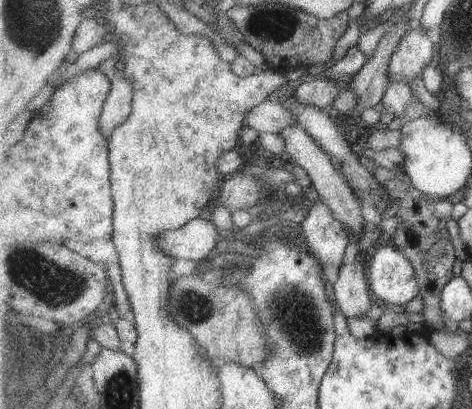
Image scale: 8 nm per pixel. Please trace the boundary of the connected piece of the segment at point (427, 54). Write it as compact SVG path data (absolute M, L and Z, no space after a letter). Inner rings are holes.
M420 23L402 39L390 64L389 75L395 83L412 83L418 79L434 59L436 44Z

